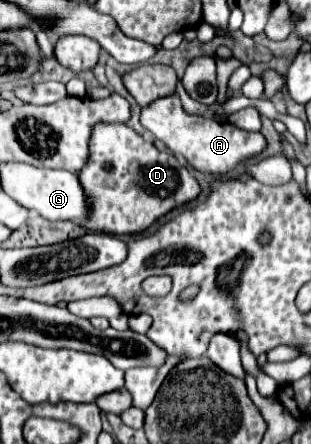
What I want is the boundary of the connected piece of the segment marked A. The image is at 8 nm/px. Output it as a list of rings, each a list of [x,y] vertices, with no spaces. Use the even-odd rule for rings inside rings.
[[[176,94],[168,98],[160,98],[146,108],[142,108],[140,122],[146,130],[150,130],[158,140],[162,140],[174,156],[182,156],[192,164],[194,170],[202,174],[222,176],[224,172],[234,170],[238,164],[248,162],[250,158],[262,154],[268,148],[266,138],[260,132],[246,132],[230,122],[214,122],[202,116],[188,114],[182,108],[182,102]]]

